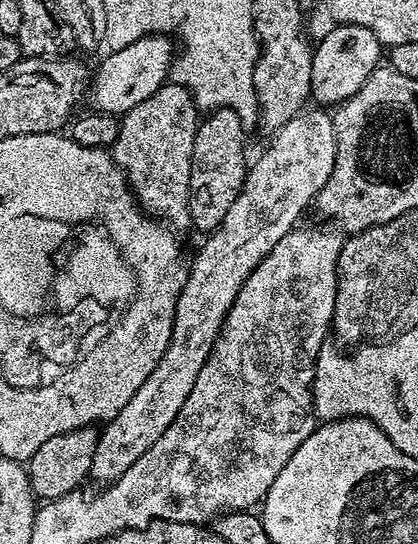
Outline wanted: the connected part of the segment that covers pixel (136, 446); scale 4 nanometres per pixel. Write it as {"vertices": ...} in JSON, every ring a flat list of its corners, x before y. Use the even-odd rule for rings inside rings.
{"vertices":[[312,108,302,110,275,131,272,135,273,143,262,152,261,159,254,166,252,163,248,167,243,188,239,196,235,196,235,204,227,208,223,224,206,237,209,239,202,244,197,259,191,262,189,275,181,283,181,294,177,297,177,307,173,310,171,340,159,364,155,364,155,372,151,372,151,376,147,376,147,380,139,384,131,400,123,404,120,412,104,423,100,431,92,477,98,478,101,484,114,482,119,476,123,476,123,472,127,472,127,468,131,468,131,464,135,464,135,460,139,460,139,456,143,456,143,452,147,452,147,448,151,448,151,444,155,444,155,440,159,440,159,436,163,436,163,432,171,428,171,420,179,416,183,400,191,396,191,388,195,388,195,380,213,351,221,325,225,323,225,317,239,288,243,288,247,276,251,276,251,272,267,256,267,252,271,252,271,248,275,248,275,244,279,244,279,240,283,240,283,236,287,236,287,232,291,232,302,221,301,213,308,206,310,209,314,205,323,184,327,184,337,159,335,128,332,117,324,109,313,109,317,110]]}

